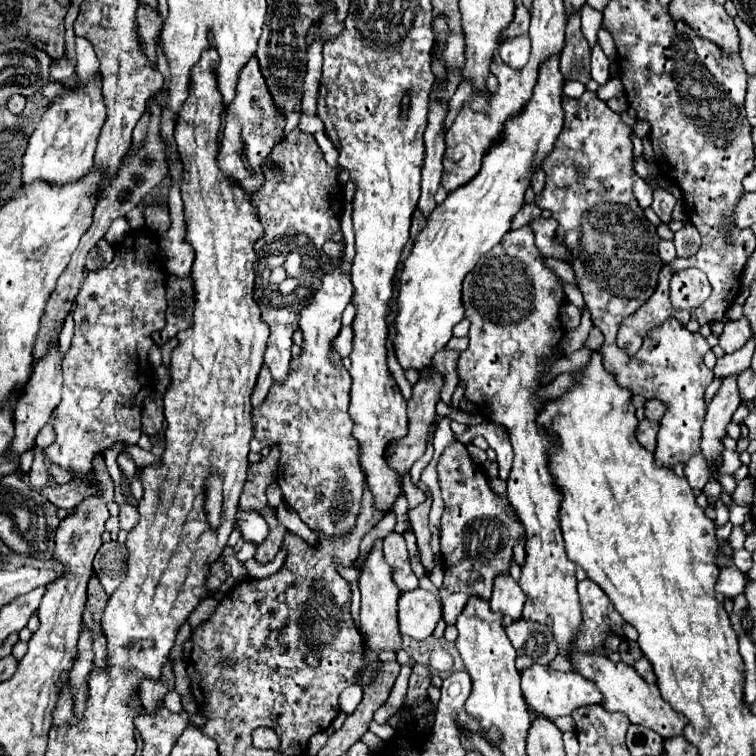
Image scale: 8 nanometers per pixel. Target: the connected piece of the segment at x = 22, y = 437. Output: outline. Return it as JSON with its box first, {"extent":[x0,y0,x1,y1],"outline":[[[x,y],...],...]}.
{"extent":[11,344,63,456],"outline":[[[57,344],[51,346],[47,356],[33,368],[33,376],[27,382],[23,396],[19,398],[19,404],[15,404],[15,440],[11,440],[11,448],[15,448],[15,452],[19,452],[19,456],[35,446],[35,436],[47,422],[51,422],[51,414],[59,406],[61,382],[63,382],[61,360],[63,360],[63,356],[57,352]]]}

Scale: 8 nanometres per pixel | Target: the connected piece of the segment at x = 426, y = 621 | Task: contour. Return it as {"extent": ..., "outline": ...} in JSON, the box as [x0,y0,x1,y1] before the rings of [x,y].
{"extent":[399,588,441,640],"outline":[[[421,588],[401,594],[399,632],[403,636],[425,640],[433,634],[439,620],[441,620],[441,604],[437,596]]]}

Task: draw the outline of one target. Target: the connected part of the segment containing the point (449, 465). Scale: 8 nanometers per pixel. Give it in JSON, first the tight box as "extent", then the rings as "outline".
{"extent":[437,442,525,626],"outline":[[[459,442],[449,444],[437,464],[437,474],[439,474],[439,488],[441,488],[441,498],[443,498],[443,516],[441,516],[441,556],[443,556],[443,586],[439,588],[441,604],[443,604],[443,620],[447,626],[453,626],[459,612],[465,608],[467,600],[471,596],[479,596],[483,600],[491,598],[491,588],[495,576],[501,572],[509,570],[509,560],[513,558],[513,544],[525,536],[523,524],[517,520],[511,520],[505,514],[505,498],[499,498],[487,484],[487,478],[481,470],[479,464],[475,464],[465,446]]]}

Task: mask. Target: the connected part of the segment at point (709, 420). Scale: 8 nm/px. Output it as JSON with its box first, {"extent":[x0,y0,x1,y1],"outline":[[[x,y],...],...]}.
{"extent":[701,374,741,496],"outline":[[[731,374],[727,378],[723,378],[721,388],[717,390],[713,402],[707,408],[707,416],[705,416],[705,424],[703,424],[703,436],[701,436],[701,450],[705,454],[705,460],[709,464],[711,470],[711,480],[705,486],[705,494],[707,496],[719,496],[721,494],[721,486],[715,480],[715,470],[711,468],[713,460],[721,456],[723,444],[721,438],[725,436],[725,428],[731,422],[731,414],[739,408],[741,404],[741,396],[739,396],[739,388],[737,388],[737,374]]]}

